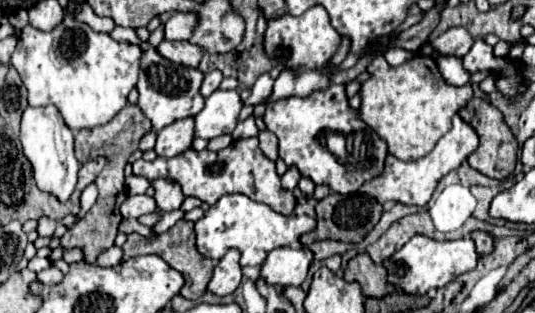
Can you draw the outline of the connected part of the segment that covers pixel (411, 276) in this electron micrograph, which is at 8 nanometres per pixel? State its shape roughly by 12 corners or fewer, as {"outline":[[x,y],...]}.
{"outline":[[415,234],[383,264],[407,294],[443,288],[477,266],[471,238]]}

